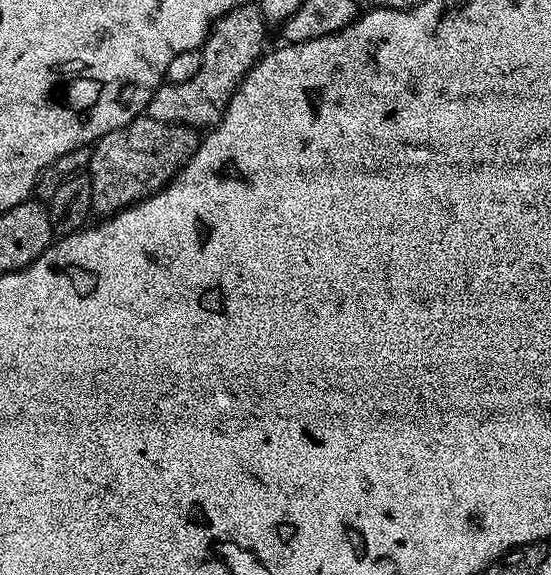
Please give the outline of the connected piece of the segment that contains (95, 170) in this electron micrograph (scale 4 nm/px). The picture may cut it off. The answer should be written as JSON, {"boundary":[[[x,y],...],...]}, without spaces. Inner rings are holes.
{"boundary":[[[148,115],[136,117],[131,123],[103,135],[93,142],[91,163],[87,170],[91,195],[93,196],[92,212],[97,215],[112,215],[128,205],[136,205],[146,197],[164,189],[173,176],[189,161],[189,156],[199,144],[199,137],[188,125],[172,125],[170,121],[160,121]]]}

